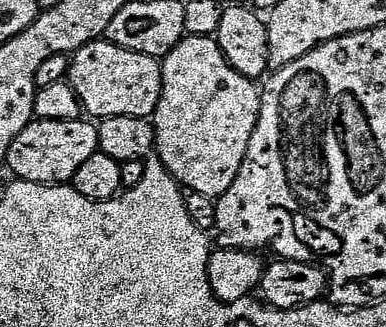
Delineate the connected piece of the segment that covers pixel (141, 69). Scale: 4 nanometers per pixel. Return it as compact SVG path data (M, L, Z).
M109 40L89 42L76 51L72 61L74 64L68 81L77 91L85 111L94 120L98 118L146 118L149 119L158 110L158 102L162 99L163 75L162 64L151 54L141 54L123 46L117 46Z

